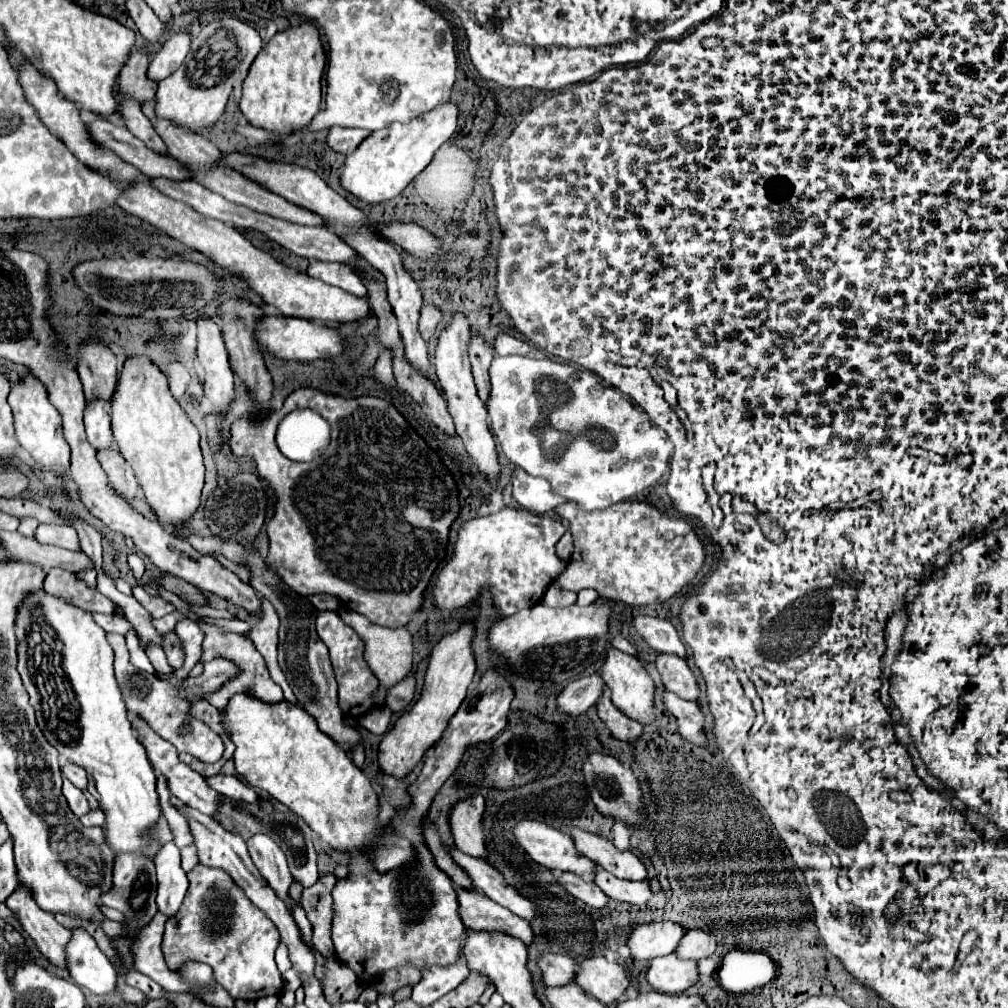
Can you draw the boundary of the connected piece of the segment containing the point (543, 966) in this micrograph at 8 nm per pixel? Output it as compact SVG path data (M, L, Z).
M545 953L537 961L545 985L567 985L575 977L577 963L569 955Z

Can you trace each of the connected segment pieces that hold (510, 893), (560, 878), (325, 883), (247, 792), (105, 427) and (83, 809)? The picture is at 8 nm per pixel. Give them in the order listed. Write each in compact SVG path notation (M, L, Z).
M449 847L449 853L453 853L453 861L457 861L457 865L461 865L461 869L465 869L467 877L473 881L473 887L477 891L485 893L489 899L507 907L515 915L519 915L527 921L533 919L535 909L533 909L531 901L521 897L513 887L509 887L505 883L503 875L497 869L493 869L487 861L483 861L479 857L469 857L469 855L461 853L457 847Z
M555 873L555 879L557 883L569 893L573 895L575 899L581 899L583 903L587 903L589 907L595 907L595 909L601 909L607 905L609 897L589 879L583 879L575 873Z
M323 875L317 883L301 893L301 907L307 913L307 919L313 925L313 947L325 955L333 957L333 943L331 943L331 889L335 885L335 875Z
M213 775L213 777L207 779L207 783L213 789L217 789L219 793L223 793L225 797L233 799L233 801L249 801L249 803L253 803L257 799L257 793L235 775Z
M101 401L87 403L85 429L87 429L87 439L95 447L95 451L109 449L115 445L111 435L111 417Z
M63 779L63 795L65 795L65 799L67 799L71 811L73 811L77 817L81 817L81 815L87 813L87 799L83 797L81 789L77 789L77 787L75 787L71 781L67 781L67 779Z

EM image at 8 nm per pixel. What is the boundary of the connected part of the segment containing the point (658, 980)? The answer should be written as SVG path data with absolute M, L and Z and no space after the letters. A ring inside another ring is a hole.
M673 953L649 961L647 983L659 993L677 995L695 985L697 969L695 961L681 961Z

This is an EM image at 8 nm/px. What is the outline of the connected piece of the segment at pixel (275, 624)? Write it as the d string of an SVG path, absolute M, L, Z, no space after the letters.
M262 599L262 607L263 617L261 617L253 629L251 629L247 635L243 635L243 637L251 639L251 641L255 643L256 649L263 655L263 659L265 659L265 663L267 663L267 669L269 669L273 681L281 685L285 699L297 703L297 701L295 701L295 695L293 695L293 691L291 691L291 687L289 687L289 683L287 683L287 679L285 679L285 673L281 671L281 667L279 667L278 664L279 619L277 619L277 613L275 613L273 605L271 605L267 599Z

